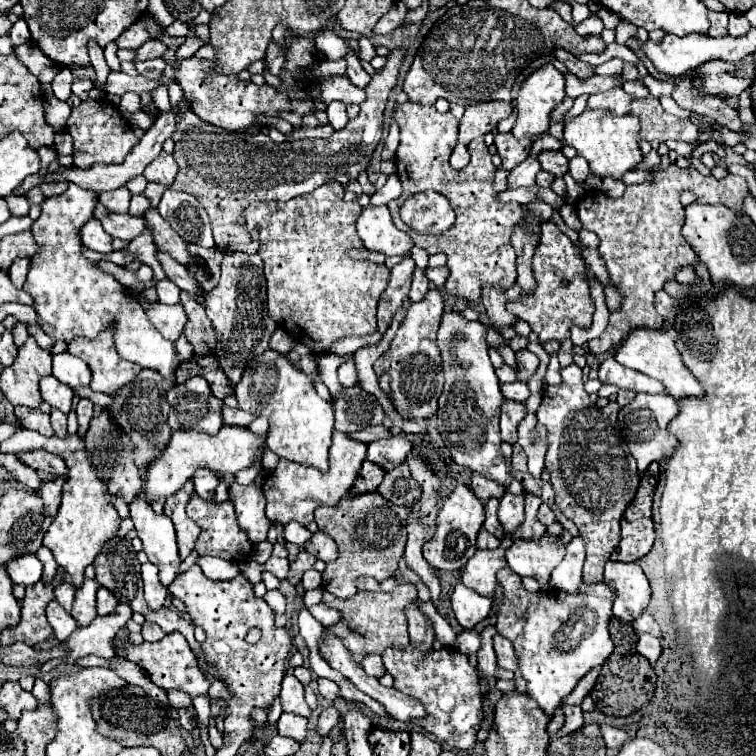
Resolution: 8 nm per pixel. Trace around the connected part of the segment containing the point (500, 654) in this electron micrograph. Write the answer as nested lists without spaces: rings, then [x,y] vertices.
[[[496,634],[496,636],[494,636],[494,652],[496,652],[496,658],[498,658],[498,666],[516,672],[516,668],[518,668],[518,658],[516,658],[514,648],[512,648],[512,644],[510,644],[508,638]]]

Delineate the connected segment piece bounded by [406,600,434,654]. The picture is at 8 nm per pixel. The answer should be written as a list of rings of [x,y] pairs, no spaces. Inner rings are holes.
[[[418,600],[406,610],[406,616],[408,616],[410,642],[416,644],[422,654],[426,654],[428,650],[432,650],[432,642],[434,642],[432,622],[420,614],[420,610],[418,610]]]

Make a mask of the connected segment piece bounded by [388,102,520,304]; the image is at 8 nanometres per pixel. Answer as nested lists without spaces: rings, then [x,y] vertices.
[[[412,102],[400,104],[394,108],[394,120],[400,126],[400,146],[396,152],[396,168],[398,178],[402,182],[402,196],[394,200],[388,208],[392,212],[392,220],[400,230],[408,230],[400,218],[400,206],[406,198],[414,196],[422,190],[436,190],[448,198],[450,206],[456,212],[456,222],[450,230],[440,236],[416,234],[410,232],[416,246],[424,248],[428,254],[444,252],[448,256],[448,280],[444,290],[458,300],[466,300],[470,304],[478,304],[482,296],[482,286],[490,284],[498,290],[506,290],[516,282],[516,252],[510,244],[510,236],[514,226],[520,222],[520,204],[508,202],[502,204],[498,200],[498,192],[494,192],[494,174],[496,166],[492,164],[492,156],[482,138],[472,140],[468,146],[470,164],[462,170],[454,170],[450,166],[450,154],[456,144],[458,120],[446,112],[440,114],[434,106],[418,106]]]

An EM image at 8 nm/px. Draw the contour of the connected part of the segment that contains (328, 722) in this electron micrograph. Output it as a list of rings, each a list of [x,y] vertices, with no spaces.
[[[334,706],[322,710],[320,720],[318,720],[318,734],[326,736],[338,722],[340,722],[340,712],[338,712]]]

